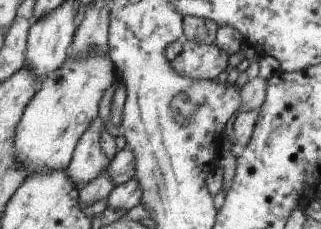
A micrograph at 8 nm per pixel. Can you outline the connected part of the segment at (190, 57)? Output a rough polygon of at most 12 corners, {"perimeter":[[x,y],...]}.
{"perimeter":[[183,40],[172,67],[192,79],[215,80],[229,54],[215,43]]}

